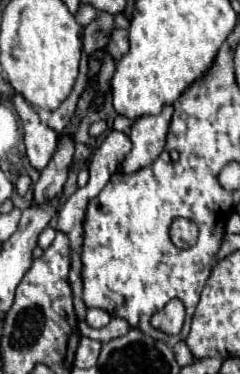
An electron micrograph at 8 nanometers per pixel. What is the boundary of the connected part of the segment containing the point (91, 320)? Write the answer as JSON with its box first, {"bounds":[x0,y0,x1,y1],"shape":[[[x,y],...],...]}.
{"bounds":[85,309,111,329],"shape":[[[87,309],[85,323],[87,323],[89,327],[101,329],[101,327],[105,327],[109,321],[111,321],[111,315],[107,315],[107,311],[103,311],[103,309]]]}

